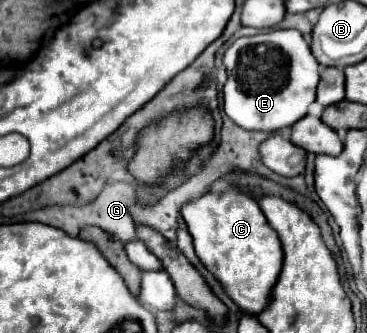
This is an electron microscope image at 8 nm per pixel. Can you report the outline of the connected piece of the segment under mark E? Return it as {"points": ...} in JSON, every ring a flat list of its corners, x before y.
{"points":[[272,30,254,36,244,36,232,42,222,58,228,78,224,84,224,112,244,130,278,132,290,128,308,114,308,106,316,100,316,86,320,76,320,64,310,52,310,46,298,30]]}

